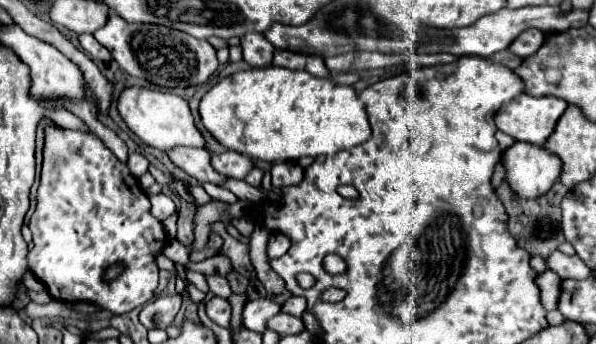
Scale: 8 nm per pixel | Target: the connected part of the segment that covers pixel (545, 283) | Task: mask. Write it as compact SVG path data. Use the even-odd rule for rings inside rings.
M549 269L537 277L537 285L539 285L539 289L541 289L541 303L543 303L543 307L545 307L547 311L557 309L559 283L561 283L561 277L555 275L555 273L551 273Z

